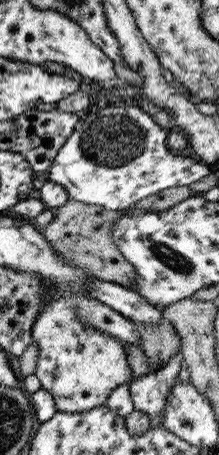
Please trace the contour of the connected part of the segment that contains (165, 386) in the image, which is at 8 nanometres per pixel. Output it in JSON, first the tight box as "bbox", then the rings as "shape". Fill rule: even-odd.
{"bbox":[129,351,182,427],"shape":[[[178,351],[160,370],[133,378],[129,383],[134,408],[149,416],[152,427],[161,426],[164,421],[168,395],[182,366],[182,355]]]}

